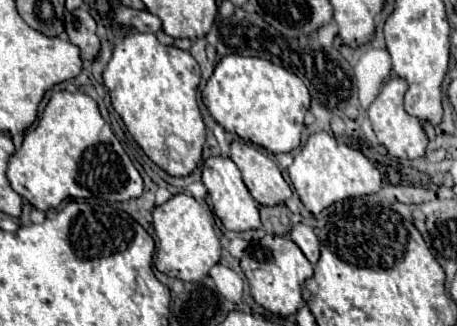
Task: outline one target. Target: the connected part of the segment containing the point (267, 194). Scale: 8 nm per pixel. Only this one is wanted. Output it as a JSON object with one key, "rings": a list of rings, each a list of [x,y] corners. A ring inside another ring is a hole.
{"rings":[[[233,141],[231,159],[241,169],[243,181],[259,205],[275,207],[291,199],[291,185],[283,179],[271,157],[260,148],[245,141]]]}

